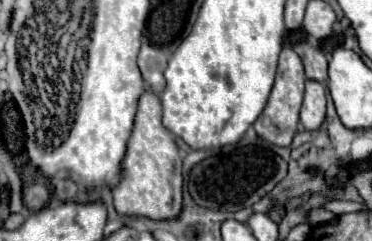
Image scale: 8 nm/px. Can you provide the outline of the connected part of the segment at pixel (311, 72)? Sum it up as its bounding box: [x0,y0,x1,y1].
[293,41,327,83]

